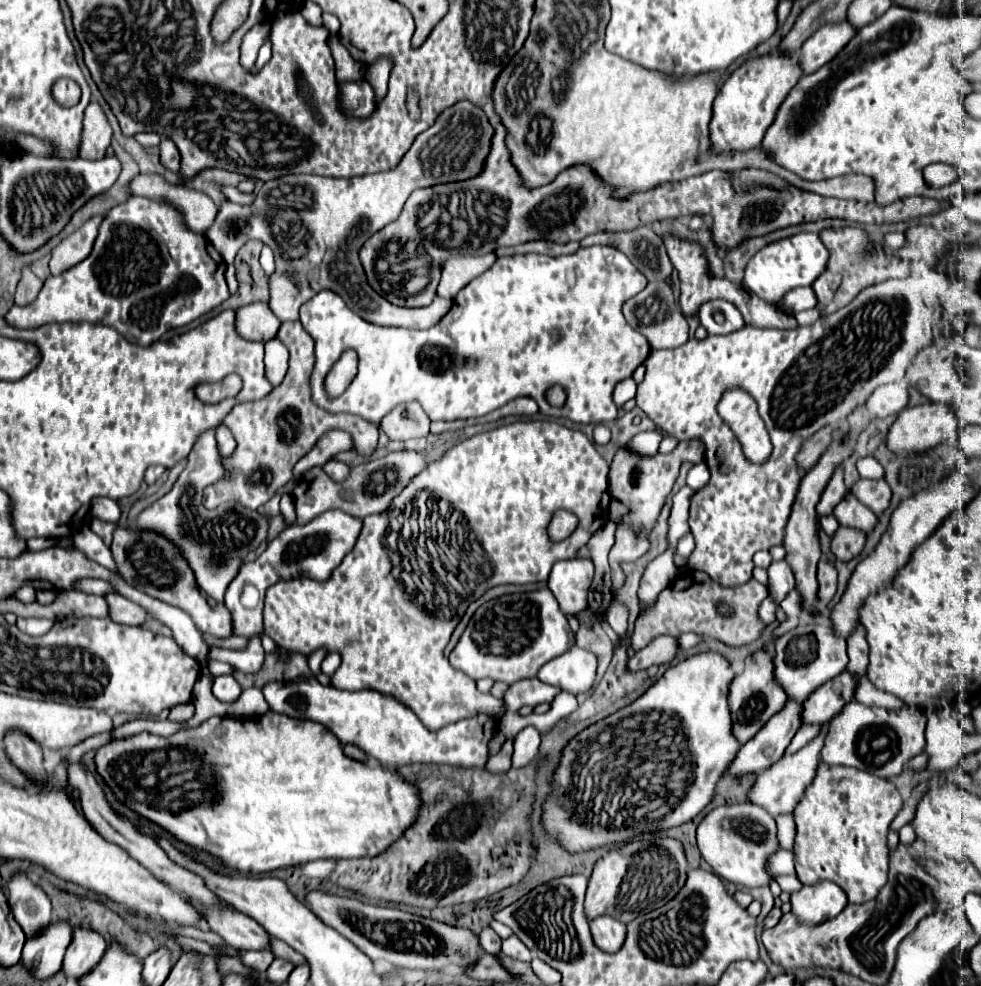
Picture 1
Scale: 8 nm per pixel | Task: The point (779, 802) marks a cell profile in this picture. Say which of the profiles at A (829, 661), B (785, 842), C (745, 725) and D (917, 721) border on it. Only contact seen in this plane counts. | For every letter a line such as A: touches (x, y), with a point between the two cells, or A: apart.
A: apart
B: touches (783, 814)
C: apart
D: touches (823, 741)

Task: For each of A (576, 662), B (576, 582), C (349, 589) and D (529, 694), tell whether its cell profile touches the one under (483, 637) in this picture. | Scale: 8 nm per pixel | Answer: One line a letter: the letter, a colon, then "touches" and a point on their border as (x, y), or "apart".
A: touches (552, 659)
B: touches (551, 592)
C: touches (460, 670)
D: touches (522, 679)

